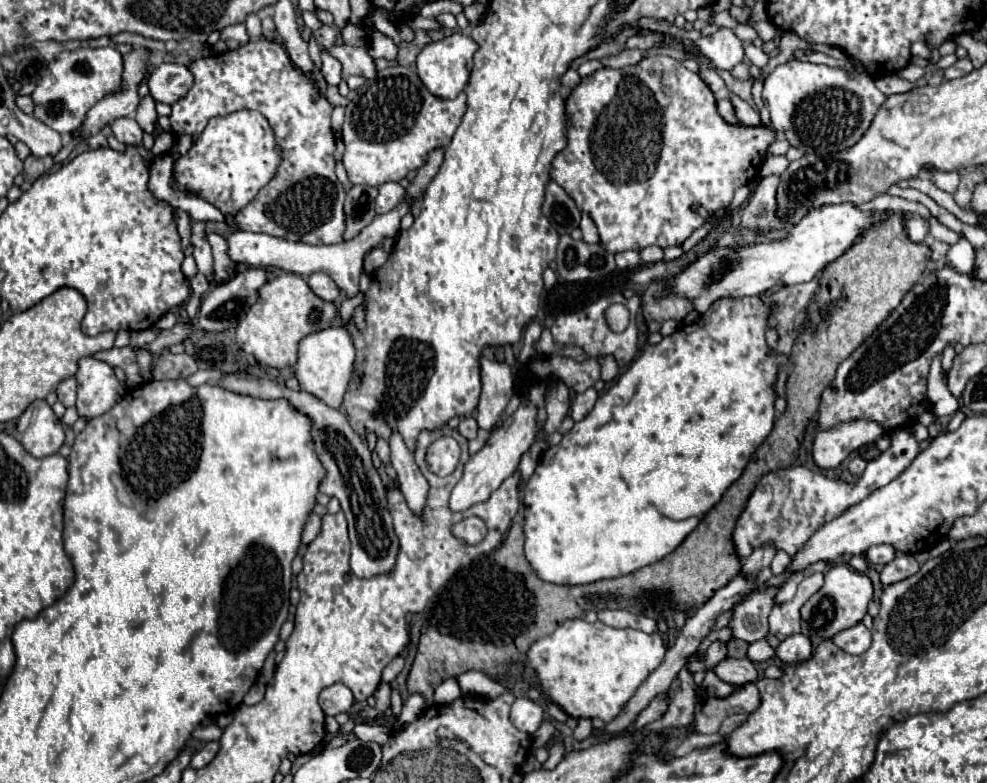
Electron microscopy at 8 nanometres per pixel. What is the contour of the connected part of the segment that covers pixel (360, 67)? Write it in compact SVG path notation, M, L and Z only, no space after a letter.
M334 46L328 50L332 56L337 58L342 64L342 79L338 86L339 93L342 96L348 96L350 88L346 84L346 78L360 74L364 78L376 76L374 60L368 56L366 48L354 48L354 46Z

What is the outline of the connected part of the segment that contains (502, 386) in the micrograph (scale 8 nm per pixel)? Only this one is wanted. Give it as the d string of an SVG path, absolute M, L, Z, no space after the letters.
M480 358L482 370L482 396L476 408L476 422L482 430L492 432L496 428L498 418L502 416L506 404L512 398L514 382L510 366L504 362L492 362Z

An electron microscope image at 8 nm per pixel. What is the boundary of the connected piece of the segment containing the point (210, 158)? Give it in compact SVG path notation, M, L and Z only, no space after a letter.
M240 110L208 122L190 152L174 164L174 178L178 180L180 190L192 190L196 196L214 204L222 214L234 216L270 182L278 164L280 148L268 120L260 112Z

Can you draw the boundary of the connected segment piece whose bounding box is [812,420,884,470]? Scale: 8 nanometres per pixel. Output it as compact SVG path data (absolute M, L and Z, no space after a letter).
M854 420L832 430L818 432L812 448L812 458L822 470L838 468L844 458L848 458L860 446L878 440L882 432L884 428L878 422L868 420Z

